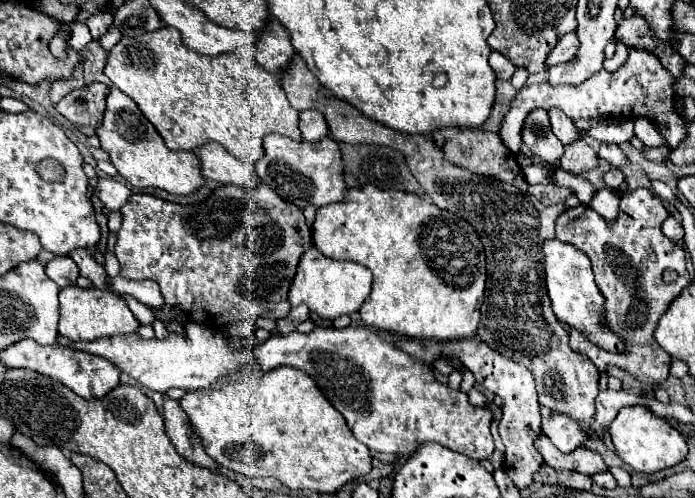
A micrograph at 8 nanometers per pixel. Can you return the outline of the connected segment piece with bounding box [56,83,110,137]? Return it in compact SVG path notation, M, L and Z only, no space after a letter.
M92 83L90 87L76 89L68 93L56 109L72 121L86 137L94 135L96 129L102 123L102 115L106 109L106 95L110 93L110 87L104 83Z

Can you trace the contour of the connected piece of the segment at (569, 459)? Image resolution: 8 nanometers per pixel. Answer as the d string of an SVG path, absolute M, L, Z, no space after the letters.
M540 435L536 439L536 449L544 457L544 461L550 467L556 467L556 469L572 469L572 471L580 471L584 475L594 475L594 473L600 473L600 471L608 471L602 455L594 449L576 447L570 453L562 453L546 435Z

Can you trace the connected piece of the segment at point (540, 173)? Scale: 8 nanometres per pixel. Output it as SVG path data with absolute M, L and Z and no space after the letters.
M530 165L530 167L524 167L524 177L530 185L534 183L544 183L546 179L552 181L552 175L554 175L554 169L550 165Z

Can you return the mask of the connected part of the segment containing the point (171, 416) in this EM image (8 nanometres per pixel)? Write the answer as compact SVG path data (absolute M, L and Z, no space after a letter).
M164 393L164 423L166 423L166 433L172 439L174 447L180 451L180 455L184 455L186 459L190 459L196 465L208 467L212 471L216 471L218 463L212 461L212 457L206 455L200 437L196 437L196 433L192 431L194 427L190 425L188 415L182 411L180 403L176 399L170 399Z

